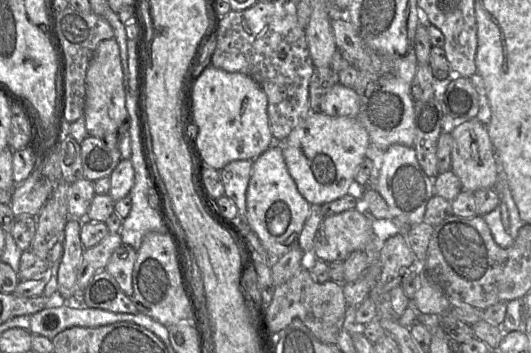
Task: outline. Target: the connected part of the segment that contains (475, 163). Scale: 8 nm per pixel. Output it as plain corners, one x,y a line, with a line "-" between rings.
472,118
457,125
452,131
450,170
459,178
462,190
474,192
481,188
494,188
499,172
499,162
489,138
487,125

